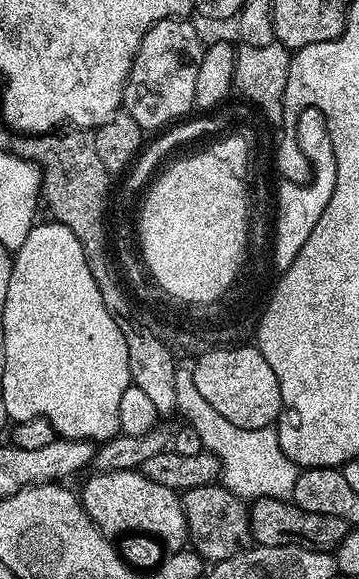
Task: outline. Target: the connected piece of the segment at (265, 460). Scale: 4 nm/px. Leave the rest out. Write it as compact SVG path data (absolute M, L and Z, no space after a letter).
M178 365L175 372L175 400L177 410L182 419L199 432L202 447L208 453L215 455L221 465L220 485L225 486L242 500L259 498L292 499L295 480L299 467L279 448L279 436L273 426L263 428L239 428L239 424L231 424L222 414L215 412L207 400L199 393L193 383L193 371L188 365Z

